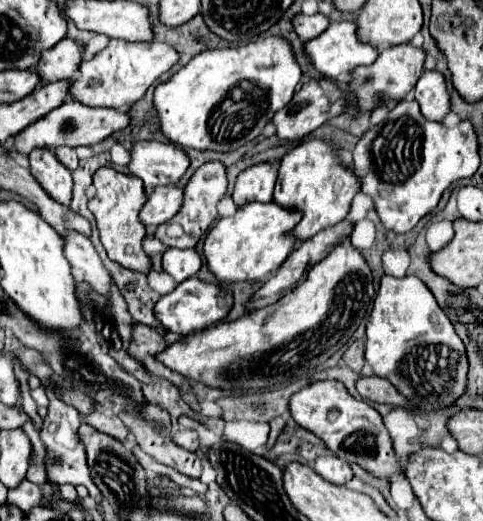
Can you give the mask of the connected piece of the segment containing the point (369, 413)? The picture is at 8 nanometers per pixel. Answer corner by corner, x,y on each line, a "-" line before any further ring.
318,381
310,387
304,387
296,395
292,395
290,413
300,427
318,435
336,457
358,463
362,469
378,479
392,481
392,475
400,473
392,439
388,429
384,427
382,415
370,403
354,399
342,383

